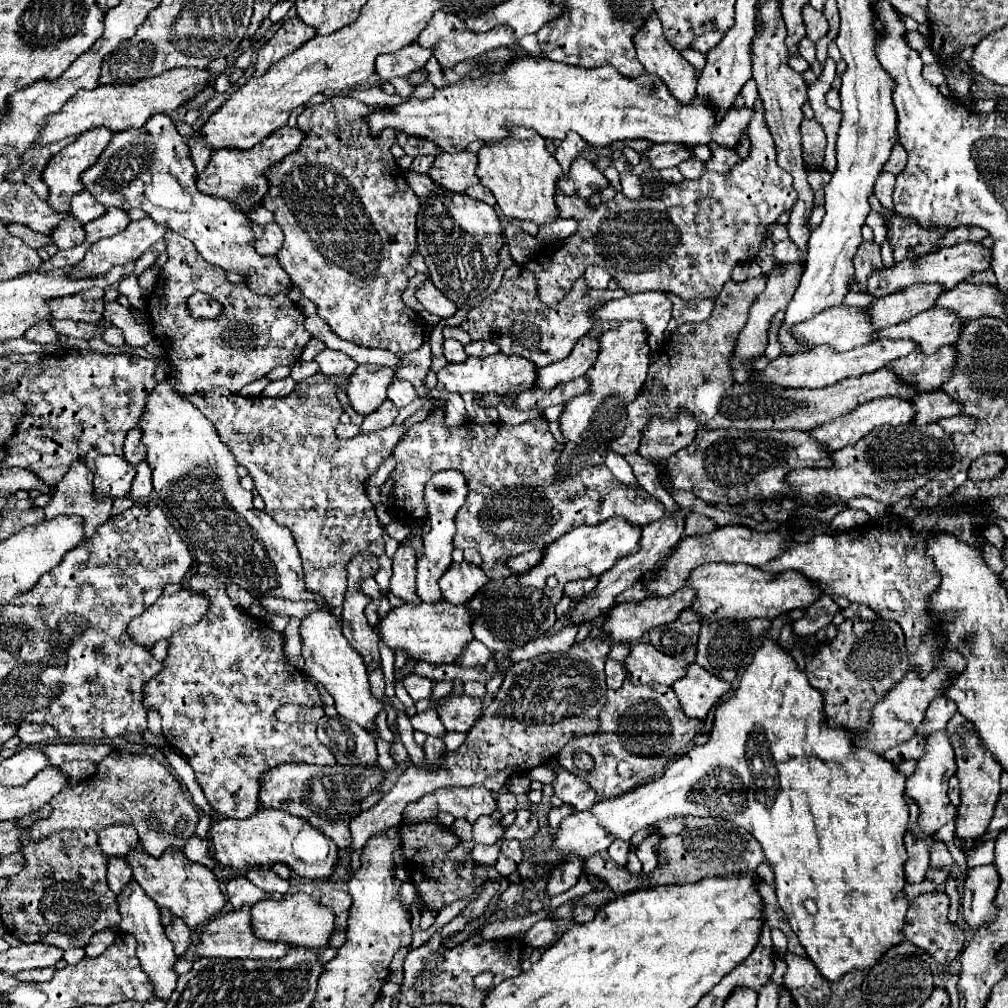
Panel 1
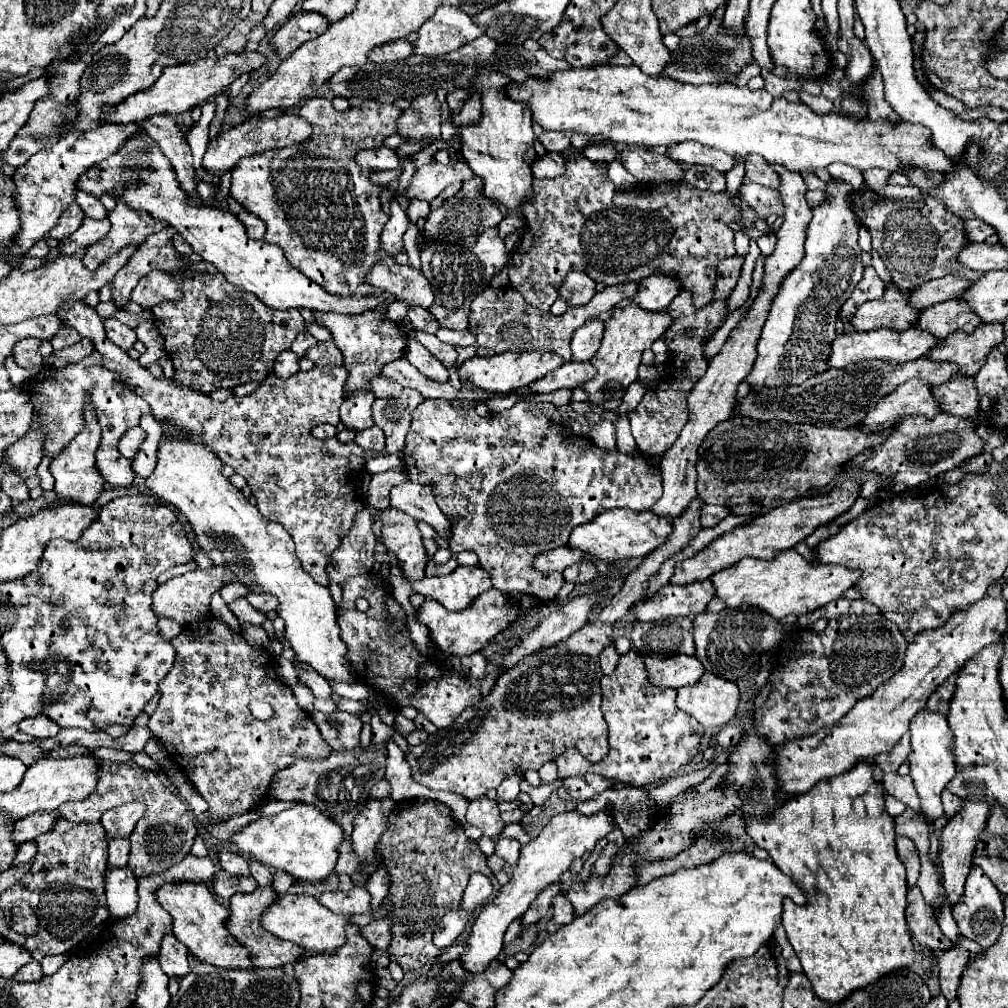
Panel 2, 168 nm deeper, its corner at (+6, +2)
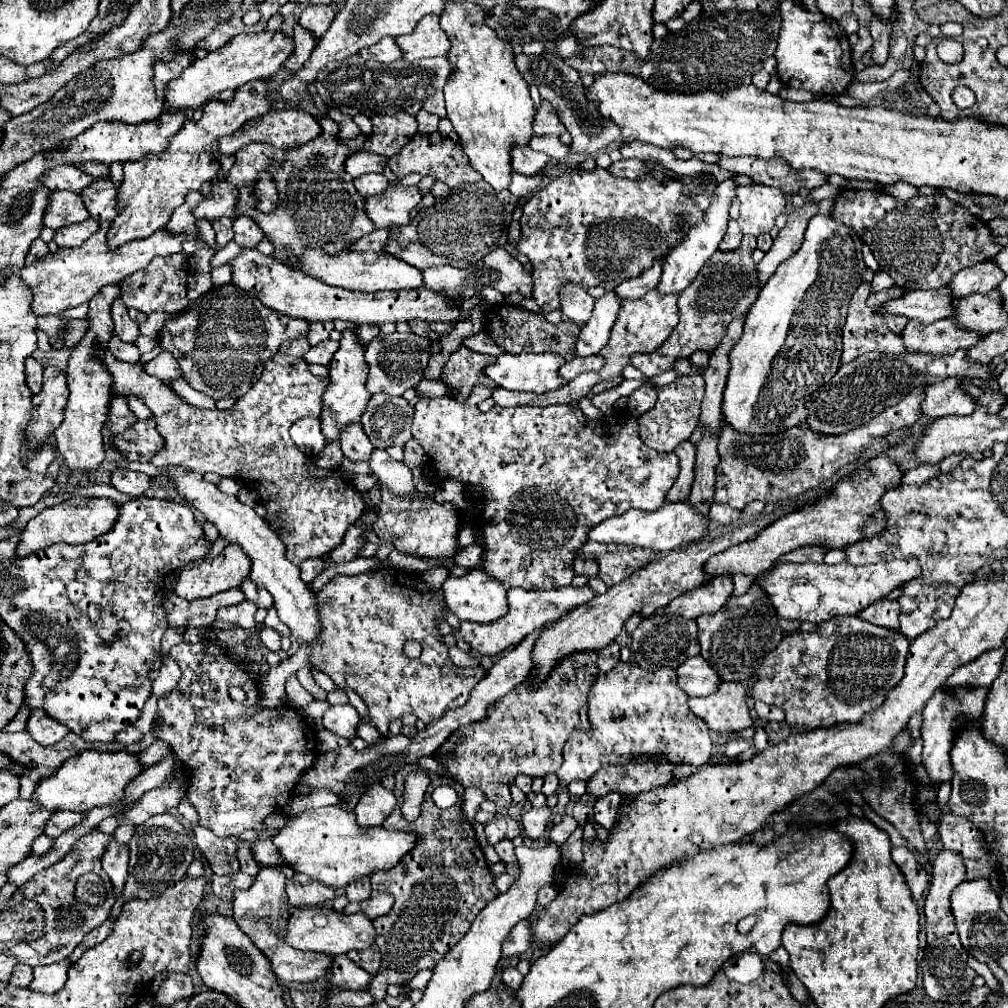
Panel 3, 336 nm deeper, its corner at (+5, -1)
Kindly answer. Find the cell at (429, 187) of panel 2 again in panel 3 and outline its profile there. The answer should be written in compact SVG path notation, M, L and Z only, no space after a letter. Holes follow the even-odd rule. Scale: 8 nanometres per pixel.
M391 187L379 195L365 199L365 213L377 229L391 229L393 225L409 225L409 211L421 201L417 187Z

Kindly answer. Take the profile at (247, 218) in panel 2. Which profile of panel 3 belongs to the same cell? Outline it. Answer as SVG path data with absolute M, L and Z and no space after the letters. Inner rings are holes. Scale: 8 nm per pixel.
M241 215L241 217L237 217L237 221L233 221L233 231L235 231L233 241L247 249L255 249L257 243L265 237L261 227L247 215Z

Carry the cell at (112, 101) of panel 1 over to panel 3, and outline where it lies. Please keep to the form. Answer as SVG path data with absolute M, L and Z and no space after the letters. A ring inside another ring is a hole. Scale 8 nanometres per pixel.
M261 31L261 33L241 33L225 43L221 49L207 53L203 59L195 59L185 73L177 81L169 83L169 93L165 93L167 109L171 111L185 111L185 109L199 109L207 101L215 99L225 89L237 89L253 79L265 79L275 75L283 61L293 53L293 37L283 35L279 31Z

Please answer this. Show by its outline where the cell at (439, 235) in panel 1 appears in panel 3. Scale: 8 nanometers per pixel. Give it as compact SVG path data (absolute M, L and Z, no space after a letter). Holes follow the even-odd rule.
M495 249L493 253L479 259L475 265L471 265L469 269L449 269L449 267L427 269L427 271L423 271L423 281L425 281L425 285L429 285L433 289L449 289L449 293L461 293L461 297L465 297L465 299L471 299L475 295L477 287L493 287L495 291L499 291L503 295L519 293L525 299L533 299L531 267L525 267L523 263L519 263L505 249Z

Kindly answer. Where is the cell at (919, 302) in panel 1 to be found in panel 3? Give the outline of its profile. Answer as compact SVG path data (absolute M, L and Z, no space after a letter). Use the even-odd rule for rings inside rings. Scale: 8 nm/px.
M989 259L989 261L981 261L977 265L961 269L953 277L951 289L953 289L953 295L961 299L969 293L983 293L983 291L987 293L995 289L1003 279L1005 279L1005 273L1001 271L1001 267L997 267L997 263Z

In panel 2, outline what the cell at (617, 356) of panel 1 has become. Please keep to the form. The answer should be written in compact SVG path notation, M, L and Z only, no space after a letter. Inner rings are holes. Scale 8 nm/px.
M626 304L624 308L616 308L612 318L604 324L604 338L602 346L596 352L596 356L590 360L590 364L598 370L596 376L588 382L584 382L584 392L588 394L586 404L592 406L604 406L612 398L622 398L628 390L628 386L638 378L638 366L642 352L652 346L654 340L658 340L670 326L668 312L666 314L648 314L646 310L640 310L638 306Z

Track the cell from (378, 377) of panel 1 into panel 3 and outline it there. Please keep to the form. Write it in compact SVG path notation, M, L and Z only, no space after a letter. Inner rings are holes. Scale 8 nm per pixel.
M349 425L345 433L341 433L341 449L349 461L369 461L373 445L361 433L361 425Z

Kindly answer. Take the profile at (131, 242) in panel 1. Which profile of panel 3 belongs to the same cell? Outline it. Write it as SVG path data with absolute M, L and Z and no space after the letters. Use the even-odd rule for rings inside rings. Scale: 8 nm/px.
M261 79L261 81L251 81L249 85L243 85L233 93L231 101L209 101L205 105L205 113L199 121L185 121L181 133L171 141L171 145L159 153L159 155L149 155L139 161L129 161L125 163L123 171L123 185L119 191L117 199L117 209L119 215L115 217L107 239L111 247L121 247L127 241L135 239L145 239L157 229L165 227L173 209L179 207L185 201L185 195L191 191L201 191L203 183L215 181L219 163L213 161L213 143L223 137L231 135L245 121L251 117L259 117L269 113L273 99L271 99L271 89L269 89L271 79Z

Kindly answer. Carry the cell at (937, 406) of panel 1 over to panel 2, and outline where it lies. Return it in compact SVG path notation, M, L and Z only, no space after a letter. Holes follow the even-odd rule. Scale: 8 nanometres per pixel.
M956 376L952 378L952 388L948 384L940 384L932 388L932 396L940 402L940 412L952 416L976 416L978 412L978 394L972 378Z

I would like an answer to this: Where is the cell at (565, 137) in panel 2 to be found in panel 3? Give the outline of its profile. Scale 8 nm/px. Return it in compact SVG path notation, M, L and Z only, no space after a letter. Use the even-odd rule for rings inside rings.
M541 101L537 113L535 113L535 121L533 121L533 131L539 135L561 135L565 131L565 127L561 125L555 109L551 107L549 101Z

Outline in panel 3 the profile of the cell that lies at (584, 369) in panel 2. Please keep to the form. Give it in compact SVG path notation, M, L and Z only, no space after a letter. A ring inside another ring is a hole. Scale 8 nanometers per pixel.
M593 355L593 357L575 357L573 361L567 361L559 373L563 379L571 381L573 377L587 373L587 371L601 371L601 367L605 365L605 359L601 355Z

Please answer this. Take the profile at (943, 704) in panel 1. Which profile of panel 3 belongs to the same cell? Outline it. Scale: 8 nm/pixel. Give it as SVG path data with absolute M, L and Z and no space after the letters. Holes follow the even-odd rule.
M1005 647L1001 649L991 649L989 653L983 653L977 657L977 661L971 661L969 665L961 665L957 673L945 681L945 689L949 687L973 687L973 685L983 685L989 687L993 679L1001 673L1001 665L1005 659Z

